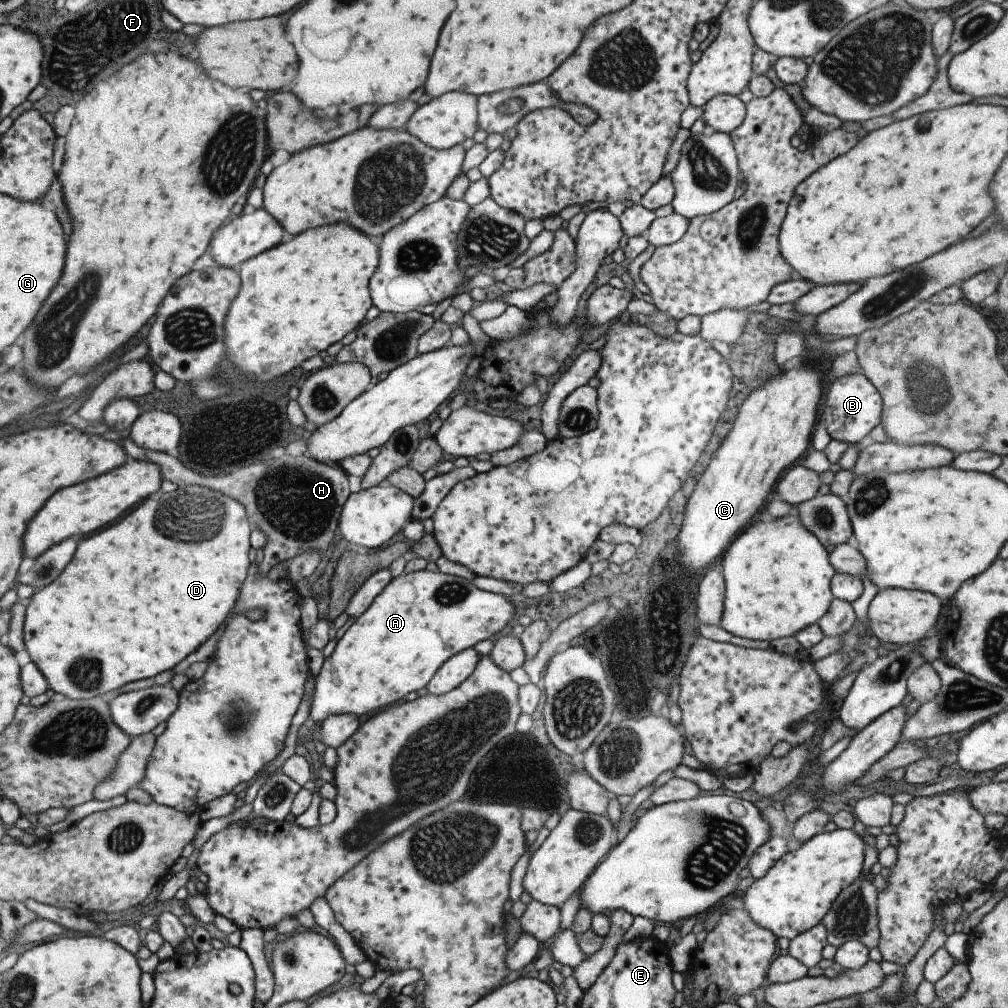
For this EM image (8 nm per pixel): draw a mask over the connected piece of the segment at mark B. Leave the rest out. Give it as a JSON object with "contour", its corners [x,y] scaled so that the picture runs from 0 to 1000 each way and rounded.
{"contour":[[[854,369],[829,375],[822,382],[813,413],[818,419],[818,427],[824,436],[843,442],[860,437],[864,426],[873,420],[874,408],[874,393]]]}

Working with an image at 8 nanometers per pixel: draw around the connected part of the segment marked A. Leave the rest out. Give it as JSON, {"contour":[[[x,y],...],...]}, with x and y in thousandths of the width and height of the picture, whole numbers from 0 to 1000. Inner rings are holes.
{"contour":[[[416,565],[389,572],[364,605],[351,613],[334,635],[327,651],[321,653],[316,668],[312,672],[313,682],[306,711],[316,717],[328,708],[350,708],[358,712],[398,695],[406,687],[420,683],[445,652],[495,627],[511,608],[510,600],[501,590],[473,584],[461,573],[436,566]]]}

